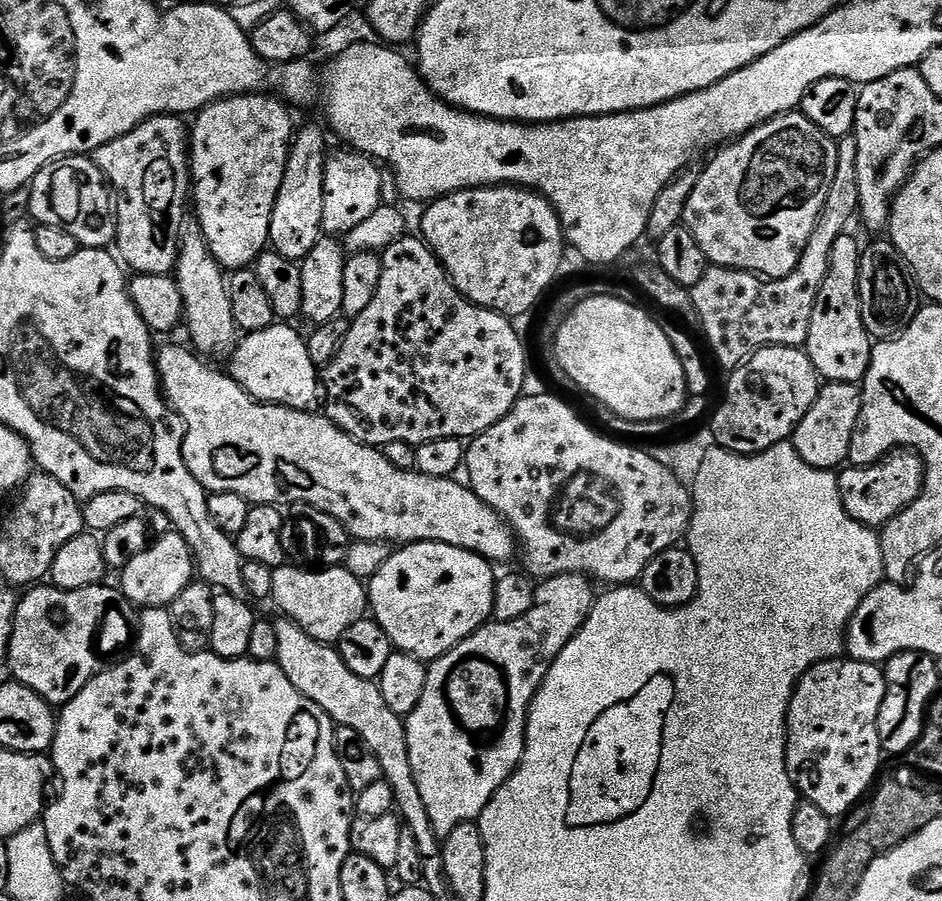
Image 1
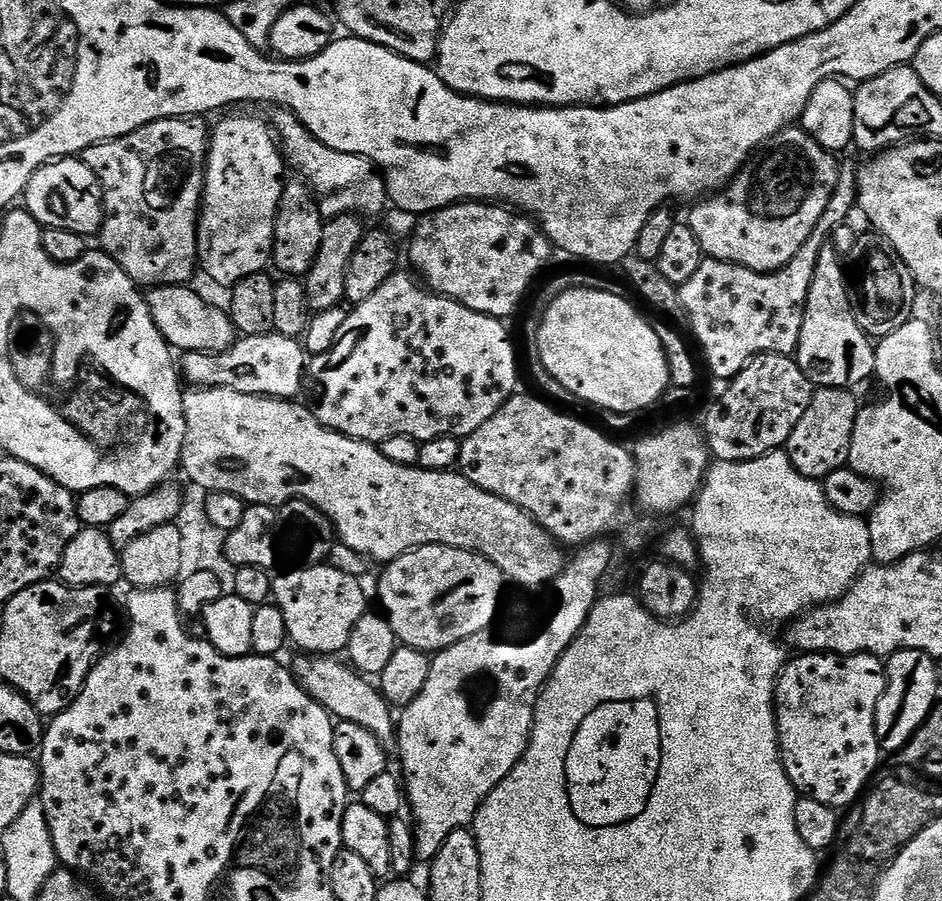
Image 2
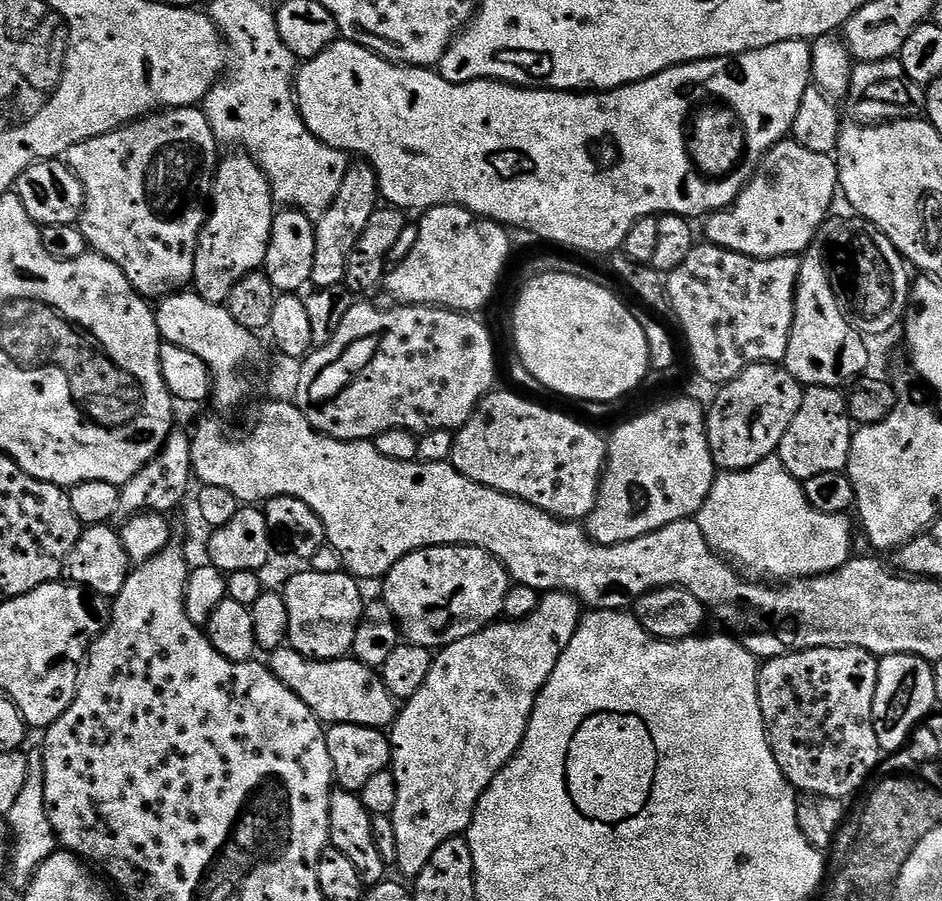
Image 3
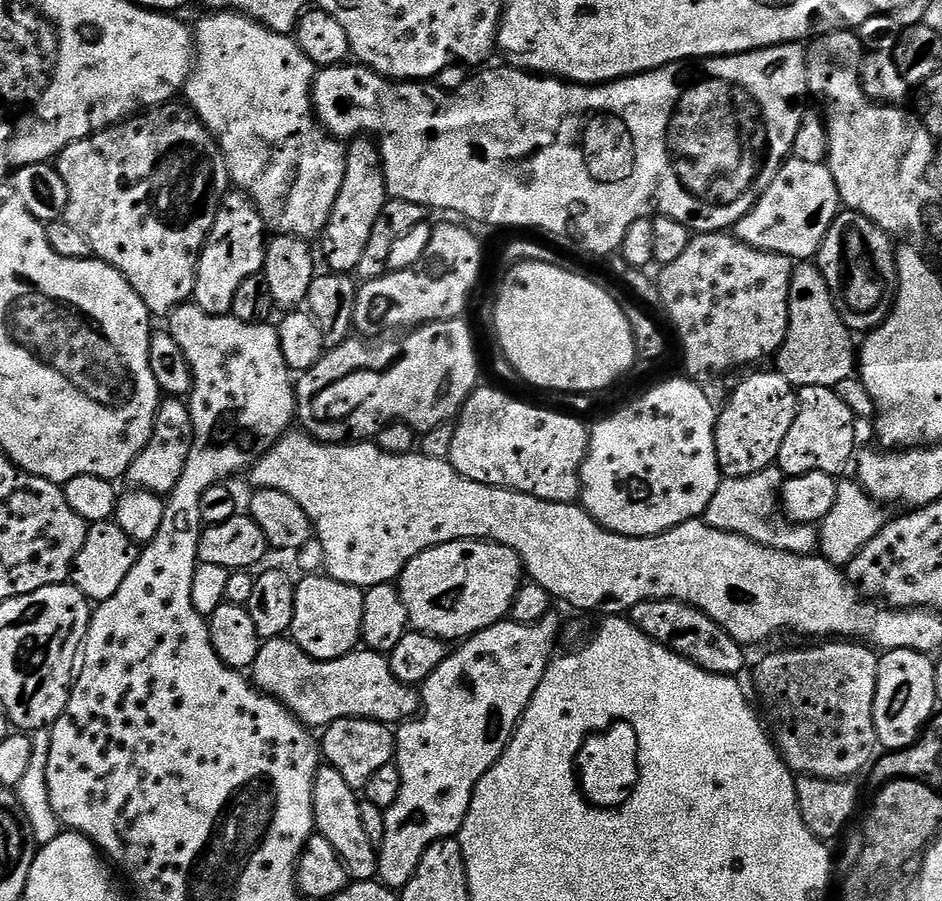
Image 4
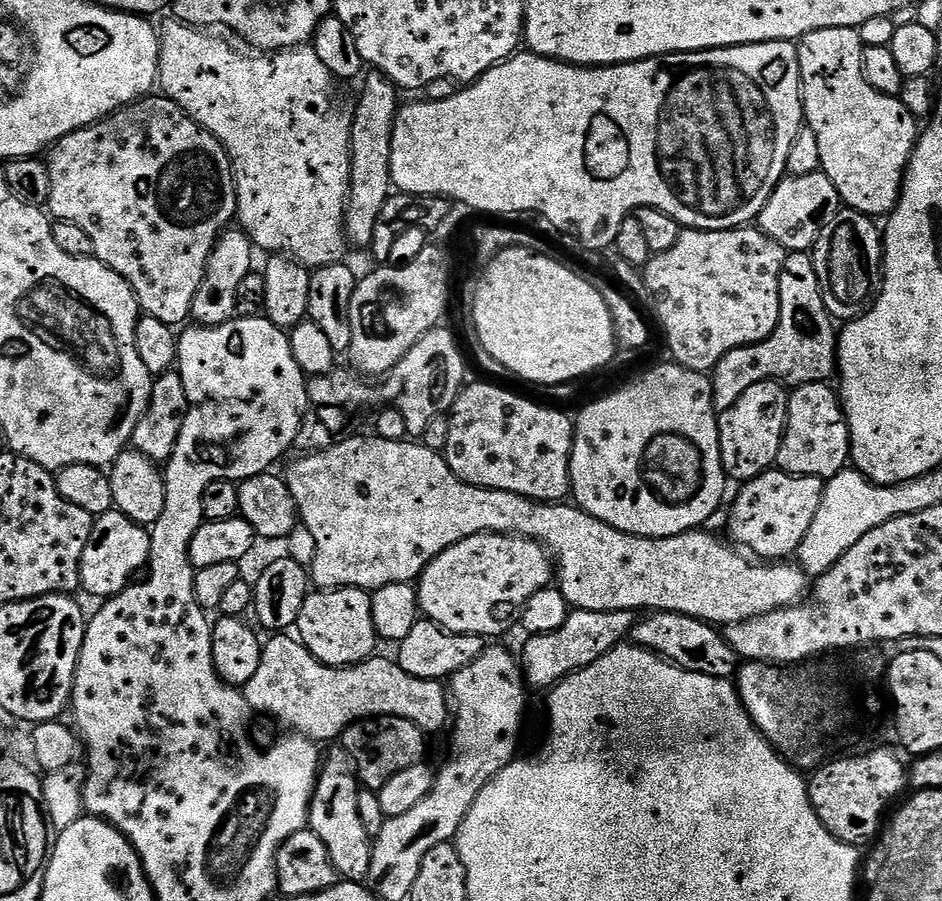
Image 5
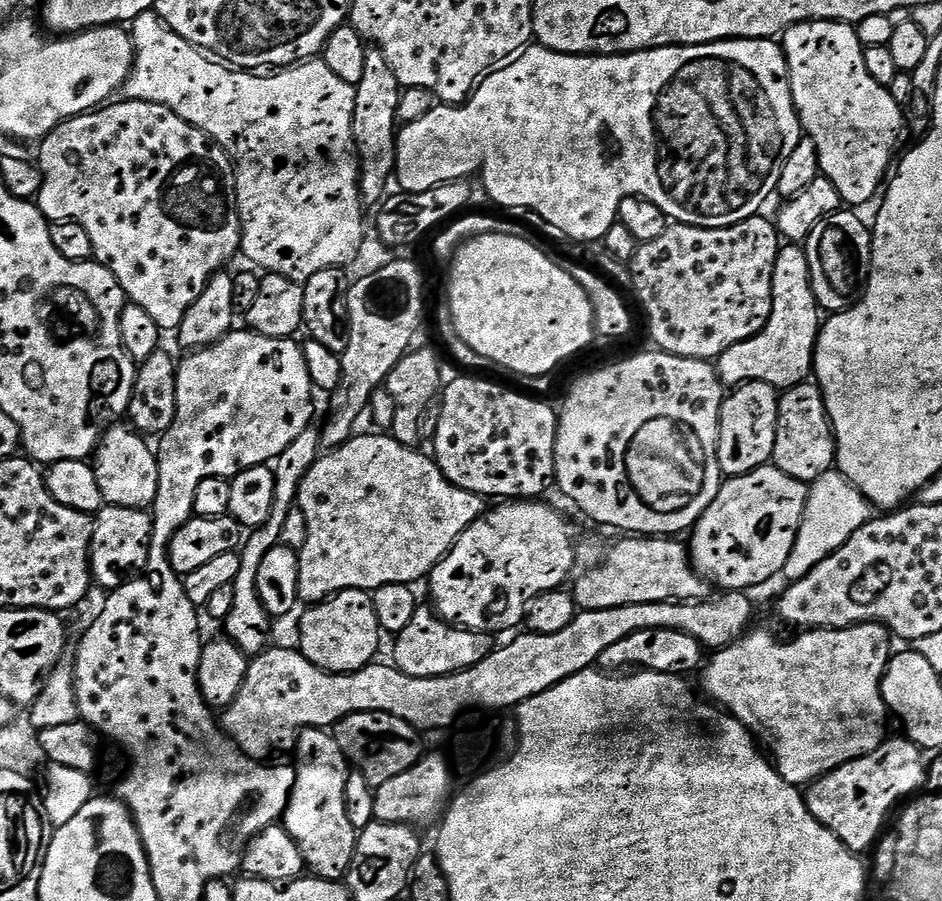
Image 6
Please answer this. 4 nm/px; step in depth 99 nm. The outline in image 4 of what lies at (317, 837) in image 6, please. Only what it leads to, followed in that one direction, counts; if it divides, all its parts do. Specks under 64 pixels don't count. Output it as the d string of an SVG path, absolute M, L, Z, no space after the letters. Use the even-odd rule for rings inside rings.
M330 766L319 773L312 795L312 809L316 812L315 831L324 835L323 843L333 849L349 869L360 868L365 881L372 882L378 876L378 848L372 844L365 830L366 820L360 817L357 793L345 780L340 779Z

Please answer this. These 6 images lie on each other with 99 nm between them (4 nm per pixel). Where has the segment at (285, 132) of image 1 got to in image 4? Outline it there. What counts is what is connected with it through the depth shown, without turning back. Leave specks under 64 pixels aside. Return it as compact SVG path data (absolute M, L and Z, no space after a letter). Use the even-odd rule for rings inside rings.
M239 190L225 196L214 226L200 251L196 267L196 291L194 303L208 316L227 316L234 306L234 294L238 286L251 276L261 275L264 267L266 229L264 219L249 196Z

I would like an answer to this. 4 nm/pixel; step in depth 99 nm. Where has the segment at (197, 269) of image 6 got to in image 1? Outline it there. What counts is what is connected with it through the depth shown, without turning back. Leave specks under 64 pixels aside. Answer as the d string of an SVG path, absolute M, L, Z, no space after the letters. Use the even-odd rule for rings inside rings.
M161 114L151 116L134 130L106 142L90 158L102 170L114 193L116 214L115 251L119 259L136 274L167 276L175 269L176 256L180 252L184 203L190 200L190 132L179 115Z

